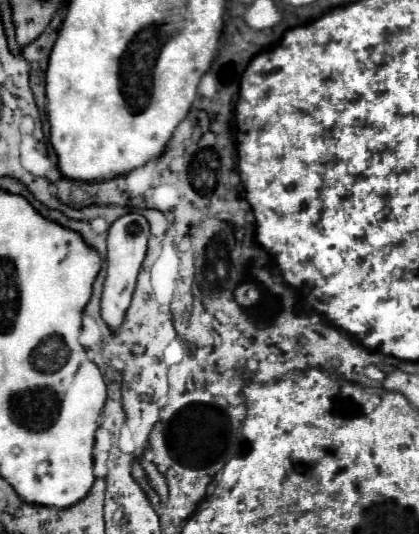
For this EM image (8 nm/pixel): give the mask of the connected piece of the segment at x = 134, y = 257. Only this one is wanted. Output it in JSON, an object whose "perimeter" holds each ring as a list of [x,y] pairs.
{"perimeter":[[[127,213],[119,217],[111,227],[109,227],[109,237],[107,237],[107,279],[103,287],[103,297],[101,297],[101,317],[105,323],[115,331],[125,317],[127,307],[131,305],[131,297],[137,285],[137,275],[141,269],[141,263],[147,255],[147,241],[151,235],[149,221],[141,213]]]}

